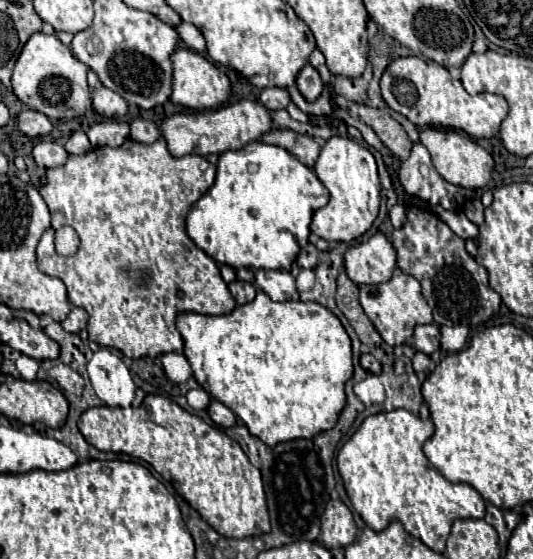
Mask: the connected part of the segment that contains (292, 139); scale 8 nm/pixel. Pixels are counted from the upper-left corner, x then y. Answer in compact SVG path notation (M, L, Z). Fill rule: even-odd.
M272 129L262 135L262 141L284 147L286 151L296 155L298 161L302 161L310 169L314 167L318 155L320 155L320 145L312 137L296 133L292 129Z

